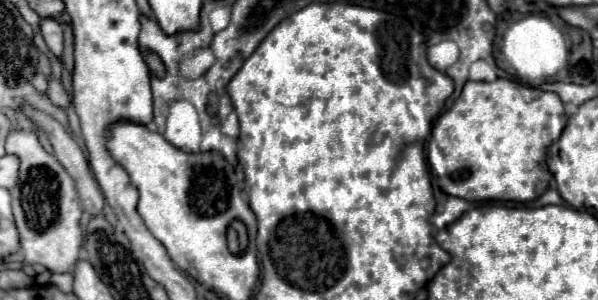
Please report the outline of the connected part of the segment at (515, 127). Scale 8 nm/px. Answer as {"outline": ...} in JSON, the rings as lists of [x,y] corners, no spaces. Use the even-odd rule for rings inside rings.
{"outline":[[[498,78],[494,82],[466,82],[454,106],[435,121],[427,144],[427,160],[432,172],[440,177],[438,186],[450,196],[470,202],[528,202],[542,196],[548,188],[552,174],[546,166],[546,152],[548,146],[560,138],[564,126],[564,106],[554,92],[524,86],[508,78]]]}

